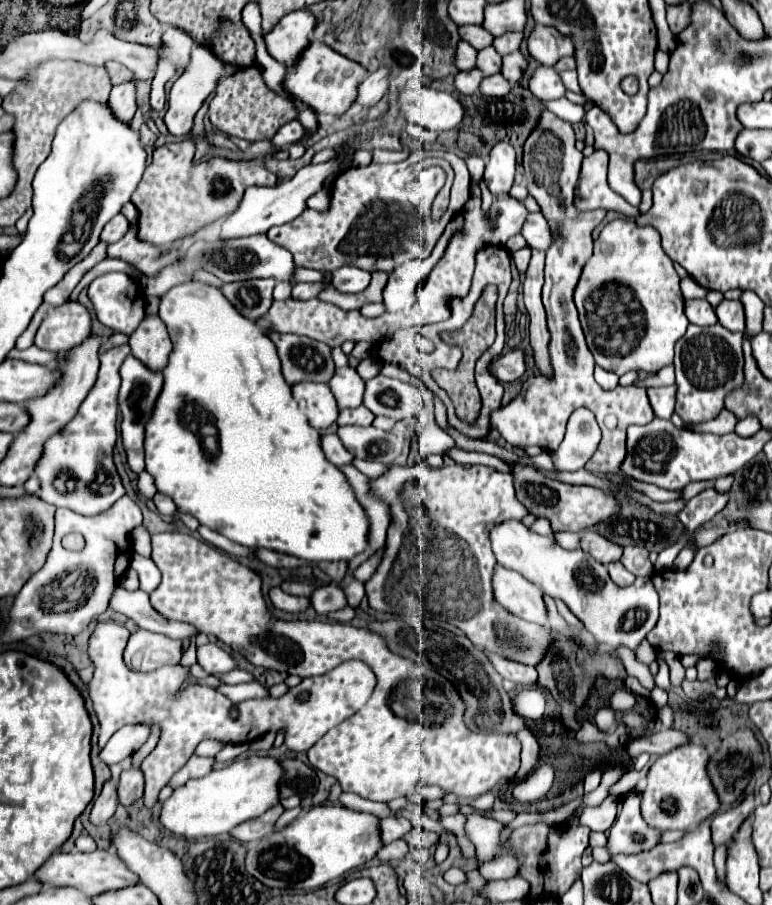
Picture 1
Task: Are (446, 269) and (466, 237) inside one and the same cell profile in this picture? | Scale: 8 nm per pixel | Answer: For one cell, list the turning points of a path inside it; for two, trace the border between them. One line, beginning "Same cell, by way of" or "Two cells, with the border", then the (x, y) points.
Same cell, by way of (456, 262)

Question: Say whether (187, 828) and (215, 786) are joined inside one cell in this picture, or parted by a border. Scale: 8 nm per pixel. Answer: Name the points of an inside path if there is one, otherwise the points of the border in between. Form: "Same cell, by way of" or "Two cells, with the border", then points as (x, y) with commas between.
Same cell, by way of (197, 824)

